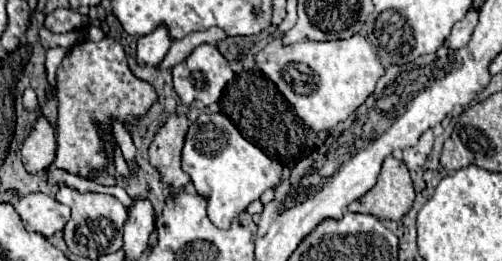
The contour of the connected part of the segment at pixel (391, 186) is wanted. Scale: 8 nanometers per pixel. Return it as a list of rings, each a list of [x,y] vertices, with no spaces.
[[[392,155],[384,159],[376,185],[348,205],[354,213],[370,213],[378,219],[400,221],[414,203],[414,187],[406,165]]]

